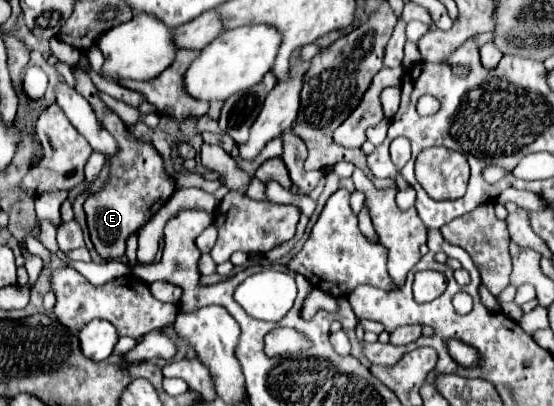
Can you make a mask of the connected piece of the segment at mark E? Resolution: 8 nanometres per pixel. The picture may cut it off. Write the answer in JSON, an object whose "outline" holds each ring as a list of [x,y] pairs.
{"outline":[[[74,70],[74,76],[76,76],[76,90],[90,102],[98,122],[114,136],[118,144],[118,152],[106,156],[110,162],[108,180],[104,182],[100,192],[88,196],[88,200],[84,202],[84,212],[86,212],[88,230],[96,252],[106,260],[120,258],[126,252],[126,238],[136,230],[140,230],[168,202],[168,198],[176,190],[176,182],[164,170],[164,160],[154,150],[154,146],[138,138],[132,138],[128,128],[122,124],[122,120],[102,104],[90,76],[76,70]]]}

